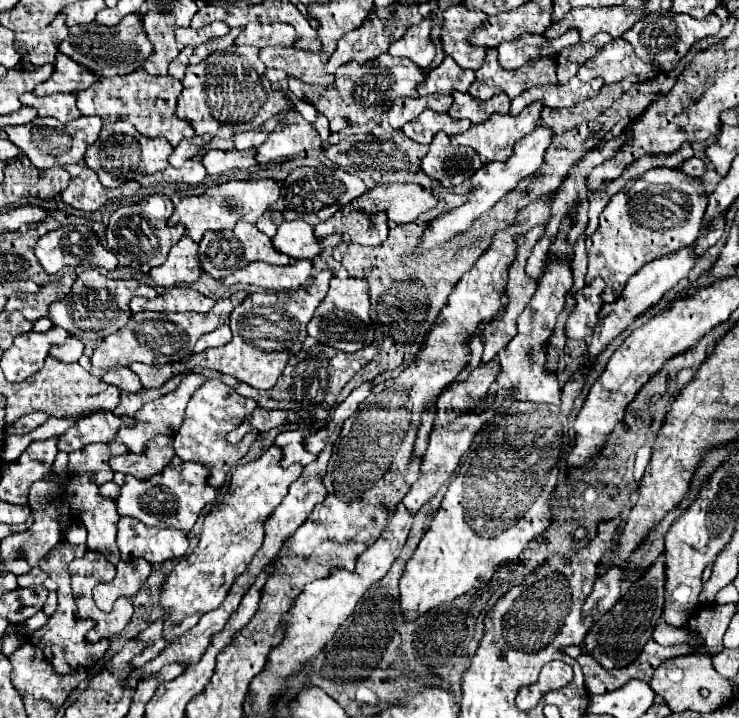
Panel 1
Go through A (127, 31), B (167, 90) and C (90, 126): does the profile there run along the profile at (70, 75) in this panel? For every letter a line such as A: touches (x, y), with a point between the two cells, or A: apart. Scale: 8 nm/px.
A: touches (81, 64)
B: touches (89, 86)
C: apart

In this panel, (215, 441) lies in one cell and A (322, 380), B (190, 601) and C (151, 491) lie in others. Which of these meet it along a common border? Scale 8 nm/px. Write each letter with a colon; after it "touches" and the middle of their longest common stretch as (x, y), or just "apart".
A: touches (238, 393)
B: touches (231, 471)
C: touches (205, 467)

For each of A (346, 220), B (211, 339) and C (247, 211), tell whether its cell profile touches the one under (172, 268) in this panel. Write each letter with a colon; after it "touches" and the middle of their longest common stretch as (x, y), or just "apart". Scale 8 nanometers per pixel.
A: apart
B: apart
C: touches (191, 238)

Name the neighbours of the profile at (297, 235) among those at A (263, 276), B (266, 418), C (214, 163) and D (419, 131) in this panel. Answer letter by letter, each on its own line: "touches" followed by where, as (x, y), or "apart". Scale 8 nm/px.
A: touches (302, 259)
B: apart
C: apart
D: apart

